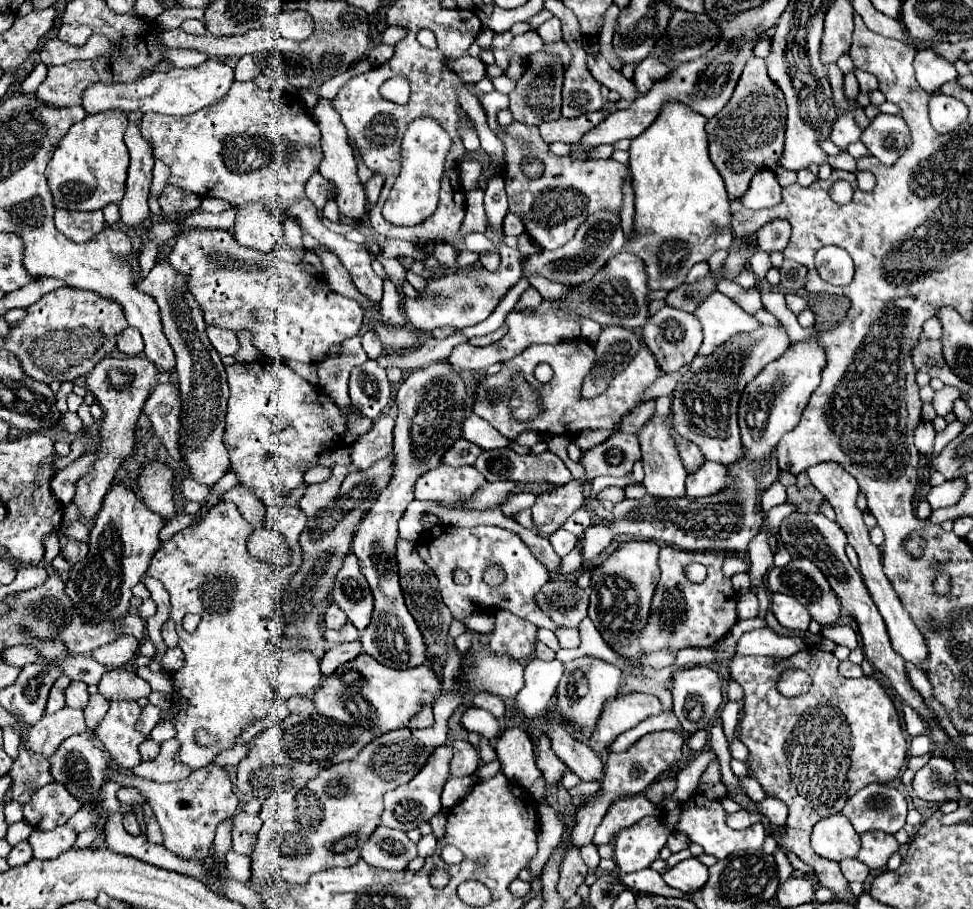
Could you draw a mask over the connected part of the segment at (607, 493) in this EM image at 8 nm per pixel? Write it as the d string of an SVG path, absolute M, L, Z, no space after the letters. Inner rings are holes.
M607 487L607 489L603 489L603 491L597 493L597 499L599 499L601 503L609 501L609 503L615 505L615 503L619 503L619 501L625 499L625 493L623 493L623 489L619 489L619 487Z

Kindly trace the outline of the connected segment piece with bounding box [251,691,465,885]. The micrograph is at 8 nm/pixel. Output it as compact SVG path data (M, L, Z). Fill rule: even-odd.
M451 691L449 695L437 697L433 701L433 713L435 713L435 725L429 729L397 729L389 731L385 735L379 735L373 739L361 753L345 763L337 763L329 769L325 769L319 777L311 779L303 787L291 787L285 791L273 793L265 803L259 813L263 819L263 827L257 835L257 843L251 853L251 883L297 883L303 885L309 881L313 873L327 871L333 867L351 867L359 859L361 845L369 839L373 829L379 825L381 809L383 809L383 795L409 779L413 779L433 749L441 743L447 741L447 719L451 713L463 703L465 691Z

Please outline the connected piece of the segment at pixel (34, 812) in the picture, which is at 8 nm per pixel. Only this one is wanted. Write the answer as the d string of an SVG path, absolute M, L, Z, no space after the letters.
M51 781L37 789L31 801L23 805L23 817L33 829L49 831L63 825L81 809L81 801L67 791L63 783Z

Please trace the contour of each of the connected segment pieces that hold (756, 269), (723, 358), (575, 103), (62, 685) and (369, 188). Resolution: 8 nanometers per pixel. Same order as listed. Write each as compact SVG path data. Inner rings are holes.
M756 251L756 254L752 256L750 259L750 268L756 276L760 276L760 281L763 280L766 276L766 273L772 267L770 258L768 254L760 254L765 253L762 251Z
M767 327L753 333L739 333L739 337L729 339L713 357L697 355L691 369L685 373L673 391L673 429L687 441L695 443L703 457L717 461L721 465L731 465L743 453L739 425L737 425L737 405L739 397L749 381L753 381L761 369L779 359L789 349L789 337L785 327Z
M583 47L571 49L571 53L573 59L565 71L563 109L561 109L567 119L589 111L599 111L603 105L601 85L593 79L593 75L587 71L585 65L587 53L583 51Z
M61 675L61 677L55 681L55 685L53 685L51 691L49 691L49 701L47 701L47 707L45 707L45 713L47 713L47 715L59 711L61 707L65 707L65 689L67 689L69 683L71 683L71 681L69 681L69 677L65 677L65 675Z
M375 173L375 175L369 179L369 183L365 185L365 193L367 193L367 199L369 199L371 205L377 203L377 197L379 197L379 191L381 191L383 183L385 183L385 177L381 177L381 173Z

